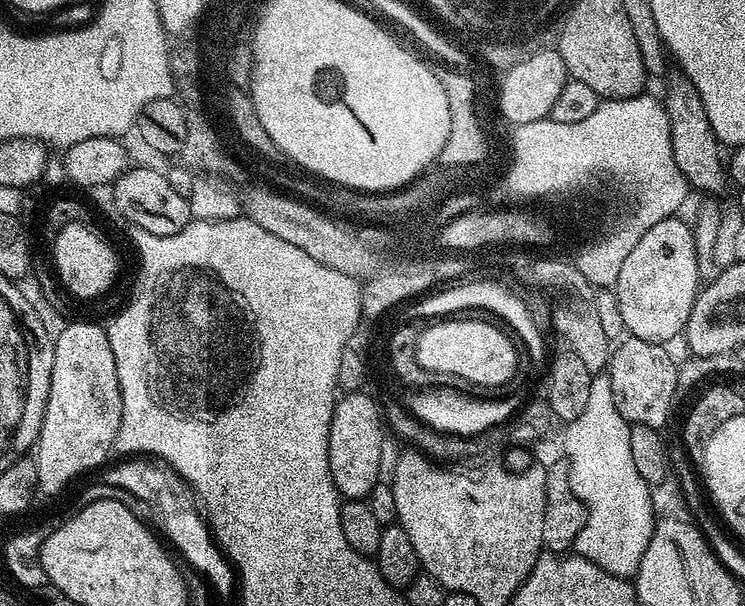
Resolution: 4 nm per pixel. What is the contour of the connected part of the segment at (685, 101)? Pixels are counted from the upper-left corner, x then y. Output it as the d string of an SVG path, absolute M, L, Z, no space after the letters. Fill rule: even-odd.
M679 78L662 96L662 103L670 122L670 142L674 150L674 162L678 162L678 170L687 178L689 185L700 192L720 192L726 185L726 164L720 160L722 145L717 140L710 126L710 118L706 118L706 110L696 88L687 78Z

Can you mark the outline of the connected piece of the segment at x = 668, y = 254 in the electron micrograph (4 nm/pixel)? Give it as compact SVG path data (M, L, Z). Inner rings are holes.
M673 218L650 226L630 250L618 274L614 291L628 336L667 345L688 325L702 279L696 261L696 238L689 221Z

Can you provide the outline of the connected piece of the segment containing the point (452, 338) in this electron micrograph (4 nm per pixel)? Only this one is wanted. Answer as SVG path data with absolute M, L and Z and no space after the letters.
M444 318L429 323L429 328L419 333L416 358L425 370L458 374L482 386L498 386L515 377L518 371L513 337L503 327L495 328L484 320L460 319L464 318Z

